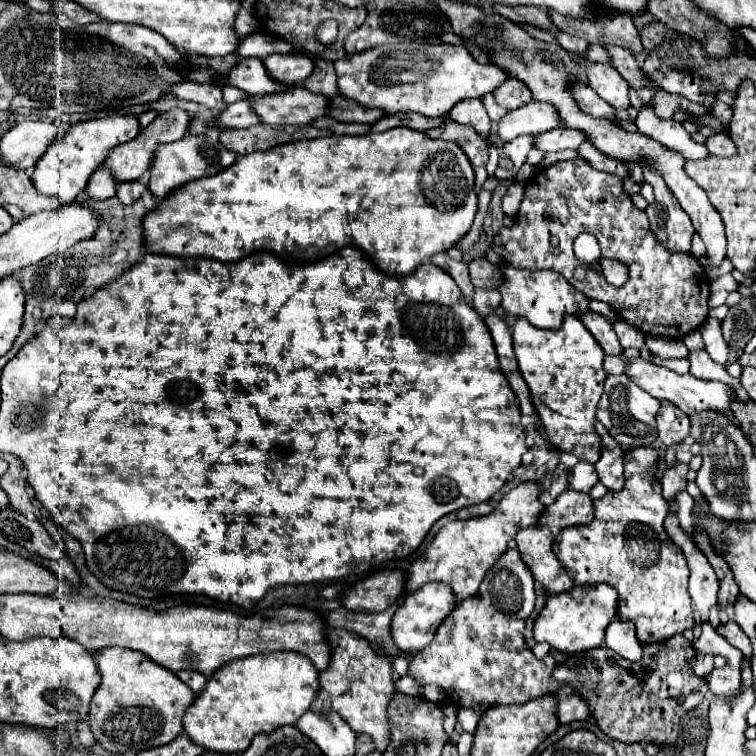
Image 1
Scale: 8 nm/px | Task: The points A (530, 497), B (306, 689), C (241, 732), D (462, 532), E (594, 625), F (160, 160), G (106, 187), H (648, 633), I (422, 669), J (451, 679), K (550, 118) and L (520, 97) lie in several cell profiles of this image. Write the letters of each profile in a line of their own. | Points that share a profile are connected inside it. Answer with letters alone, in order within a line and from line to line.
A D
B C
E
F
G
H
I J
K
L

